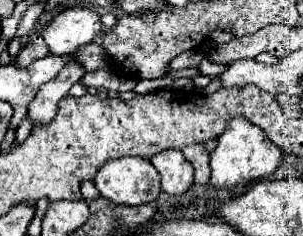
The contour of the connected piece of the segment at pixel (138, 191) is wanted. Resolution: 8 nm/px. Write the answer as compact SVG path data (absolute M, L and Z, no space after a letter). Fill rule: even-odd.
M121 157L103 163L95 175L95 187L103 197L121 205L145 205L161 193L155 167L141 157Z

